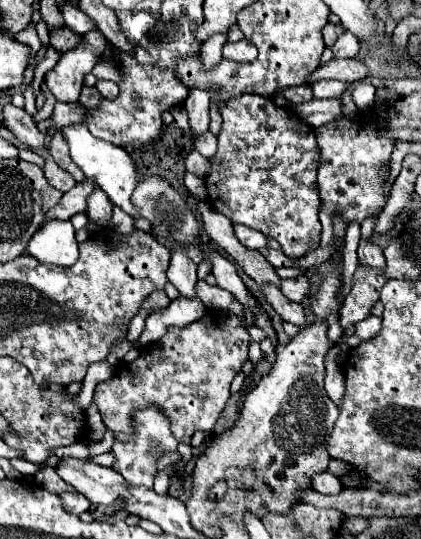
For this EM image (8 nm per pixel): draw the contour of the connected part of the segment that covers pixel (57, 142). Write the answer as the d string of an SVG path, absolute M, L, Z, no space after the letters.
M57 131L57 135L53 137L51 147L49 147L49 153L51 153L51 157L55 159L55 163L57 163L63 171L67 171L75 181L83 181L83 179L85 179L85 175L75 167L75 163L71 163L71 157L69 157L69 151L67 151L67 143L65 143L61 131Z

